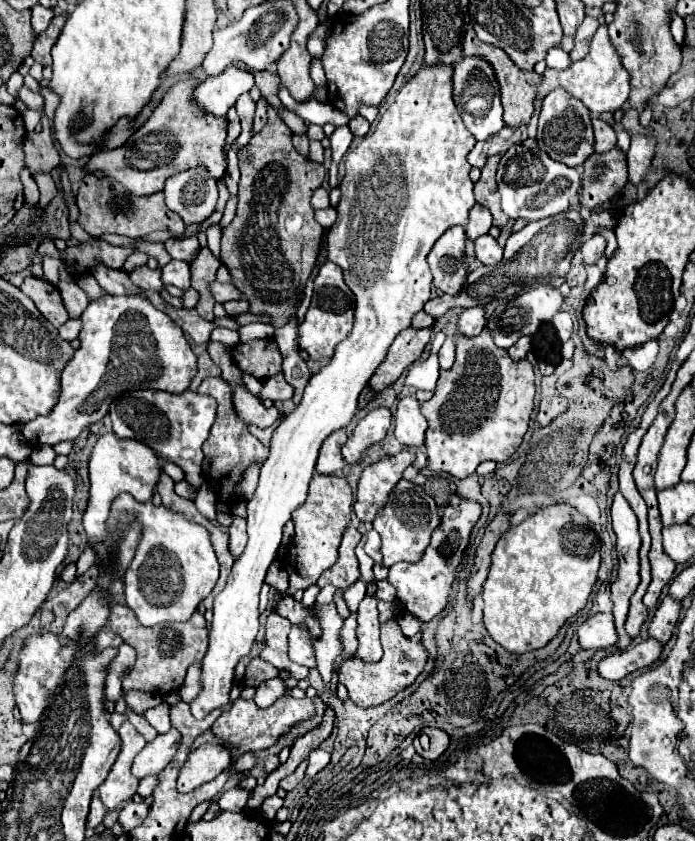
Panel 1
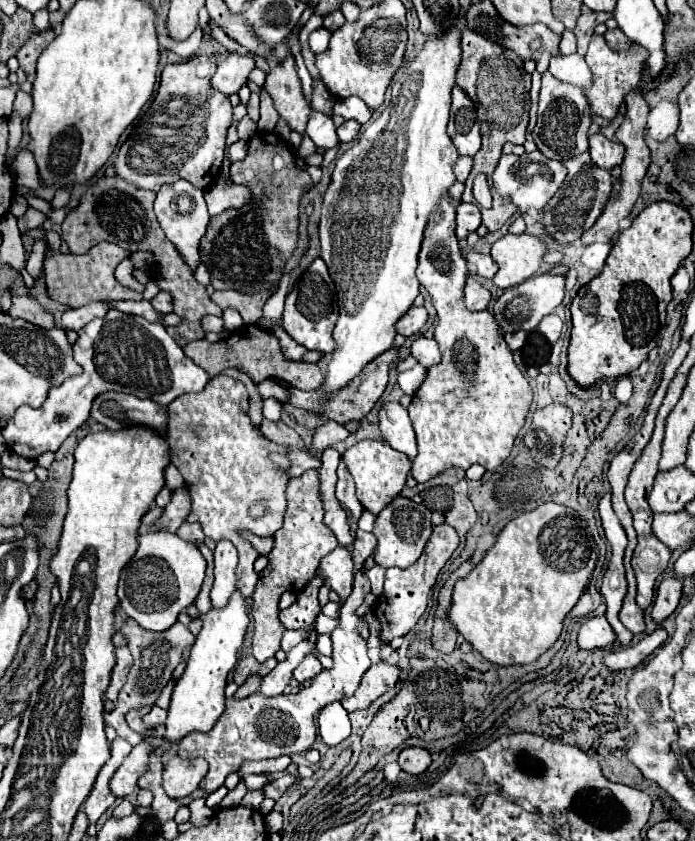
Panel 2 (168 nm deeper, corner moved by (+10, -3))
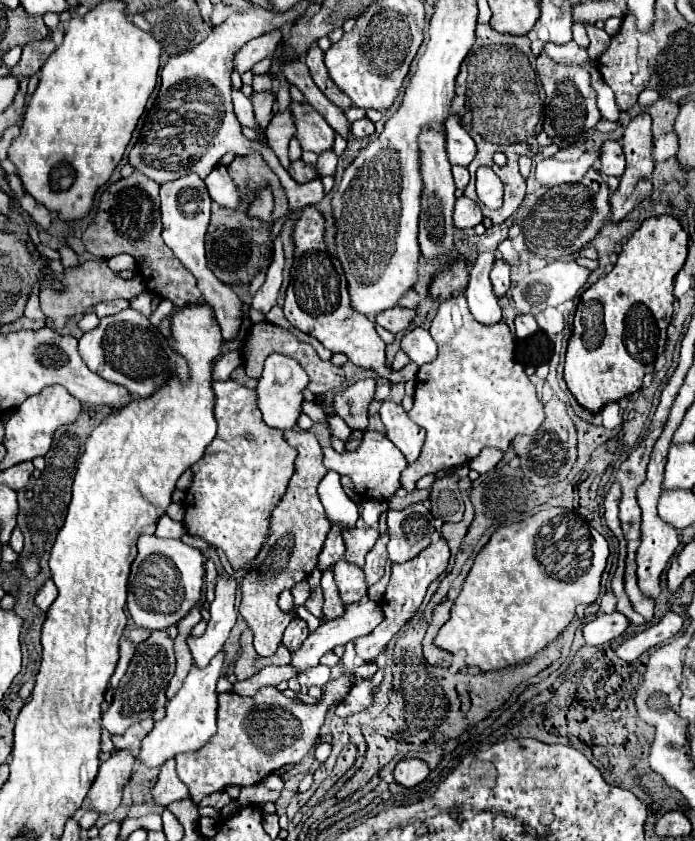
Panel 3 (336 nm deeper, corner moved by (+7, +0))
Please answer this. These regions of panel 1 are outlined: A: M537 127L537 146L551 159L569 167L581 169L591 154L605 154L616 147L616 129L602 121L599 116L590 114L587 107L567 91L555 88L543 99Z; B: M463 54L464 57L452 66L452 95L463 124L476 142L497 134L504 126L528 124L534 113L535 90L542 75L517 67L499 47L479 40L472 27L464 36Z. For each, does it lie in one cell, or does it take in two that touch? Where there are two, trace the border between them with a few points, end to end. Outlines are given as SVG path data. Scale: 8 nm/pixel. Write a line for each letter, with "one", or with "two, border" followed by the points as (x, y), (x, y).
A: two, border (593, 115), (590, 123), (593, 134), (593, 150), (595, 152)
B: two, border (464, 56), (481, 54), (491, 64), (498, 80), (504, 125)

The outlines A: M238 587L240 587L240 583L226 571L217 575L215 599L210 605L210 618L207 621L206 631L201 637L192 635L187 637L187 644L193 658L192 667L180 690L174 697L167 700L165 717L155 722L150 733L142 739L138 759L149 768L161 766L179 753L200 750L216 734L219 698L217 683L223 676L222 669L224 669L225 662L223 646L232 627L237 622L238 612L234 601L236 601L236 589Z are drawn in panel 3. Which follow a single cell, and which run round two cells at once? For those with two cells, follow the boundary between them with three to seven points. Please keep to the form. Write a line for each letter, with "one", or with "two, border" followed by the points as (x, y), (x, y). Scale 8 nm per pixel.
A: two, border (223, 648), (206, 665), (199, 666), (195, 663), (193, 664)

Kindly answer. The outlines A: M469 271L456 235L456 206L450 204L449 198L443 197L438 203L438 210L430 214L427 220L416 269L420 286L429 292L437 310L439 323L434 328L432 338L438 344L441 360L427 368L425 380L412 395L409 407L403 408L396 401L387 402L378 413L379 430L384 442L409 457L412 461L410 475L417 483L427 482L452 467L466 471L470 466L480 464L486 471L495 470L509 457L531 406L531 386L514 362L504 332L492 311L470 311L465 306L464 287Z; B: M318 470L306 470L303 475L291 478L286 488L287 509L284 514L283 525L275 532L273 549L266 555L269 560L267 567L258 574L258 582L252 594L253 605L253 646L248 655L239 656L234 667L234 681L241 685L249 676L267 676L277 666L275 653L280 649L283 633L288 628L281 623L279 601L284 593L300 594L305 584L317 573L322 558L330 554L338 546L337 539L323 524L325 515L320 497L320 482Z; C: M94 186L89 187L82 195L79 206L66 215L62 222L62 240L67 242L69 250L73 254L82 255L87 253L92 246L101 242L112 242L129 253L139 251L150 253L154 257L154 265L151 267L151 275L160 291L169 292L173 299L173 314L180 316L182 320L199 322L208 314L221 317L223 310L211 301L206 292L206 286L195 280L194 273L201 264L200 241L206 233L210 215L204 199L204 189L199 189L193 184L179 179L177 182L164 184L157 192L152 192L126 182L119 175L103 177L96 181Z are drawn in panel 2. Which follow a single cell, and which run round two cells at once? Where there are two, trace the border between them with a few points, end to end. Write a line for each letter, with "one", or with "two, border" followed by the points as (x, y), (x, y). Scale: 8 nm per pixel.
A: two, border (406, 408), (417, 445), (417, 453), (412, 460)
B: two, border (251, 652), (261, 662), (269, 657), (273, 657)
C: two, border (156, 192), (153, 200), (153, 212), (157, 224), (185, 266), (193, 273)

